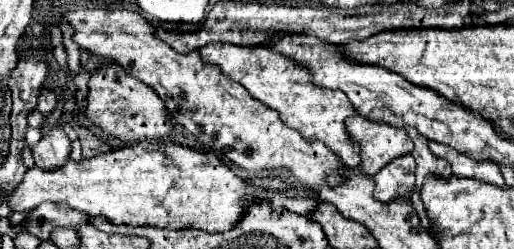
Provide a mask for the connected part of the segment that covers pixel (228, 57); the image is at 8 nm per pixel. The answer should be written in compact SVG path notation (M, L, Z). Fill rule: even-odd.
M210 43L200 49L200 55L206 63L220 65L222 73L246 87L254 99L262 101L270 109L276 109L284 125L300 131L300 135L304 135L308 141L320 139L340 159L344 167L360 165L360 151L344 127L344 119L348 115L354 115L356 111L346 95L342 95L342 91L322 89L314 85L310 71L298 67L298 63L294 63L294 59L290 59L288 55L278 55L276 51L270 51L266 47Z

